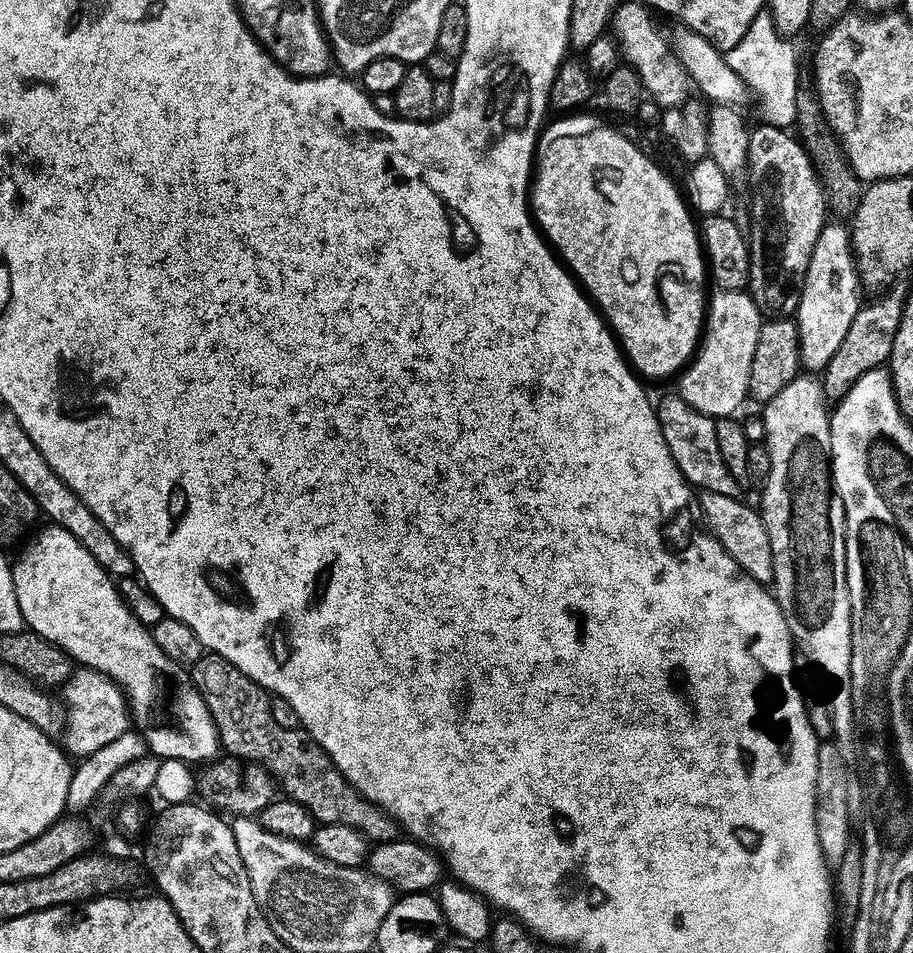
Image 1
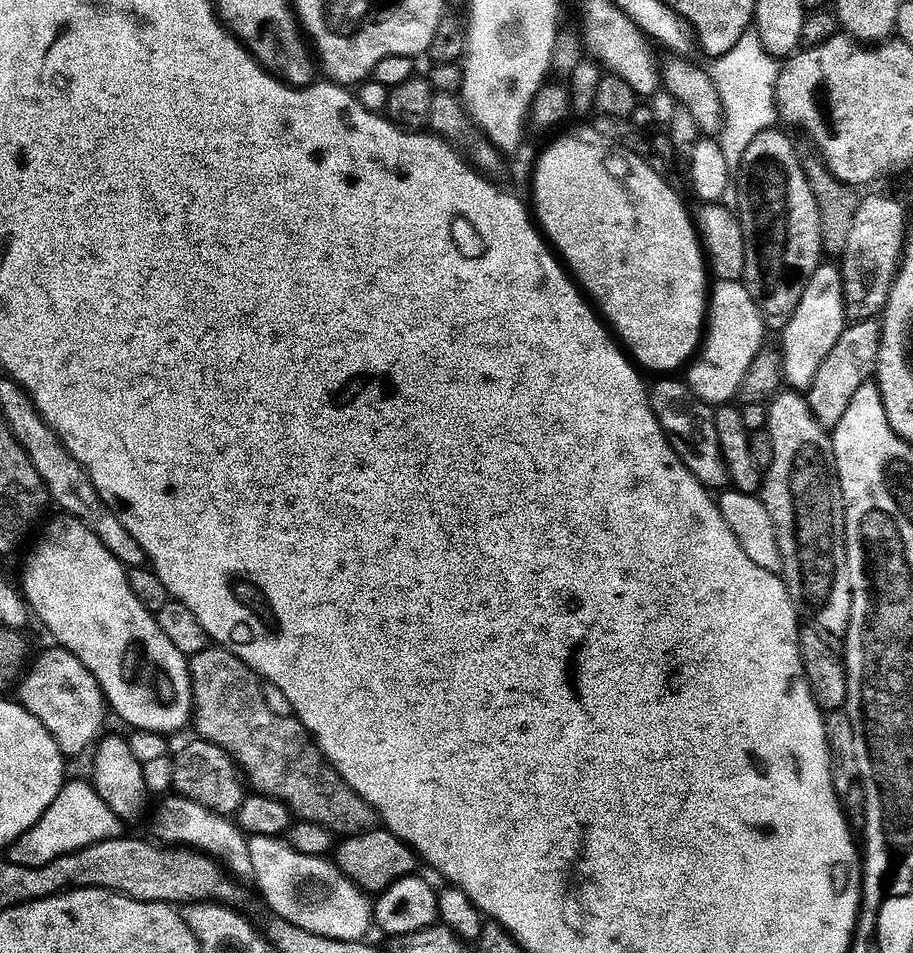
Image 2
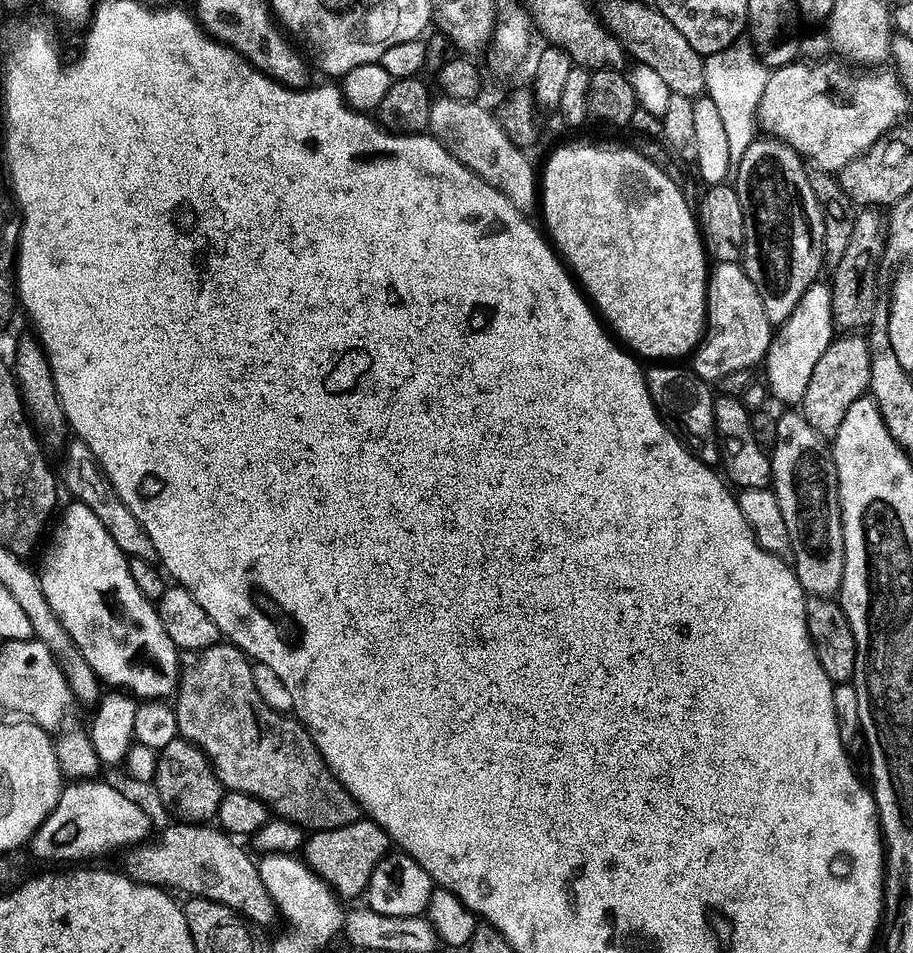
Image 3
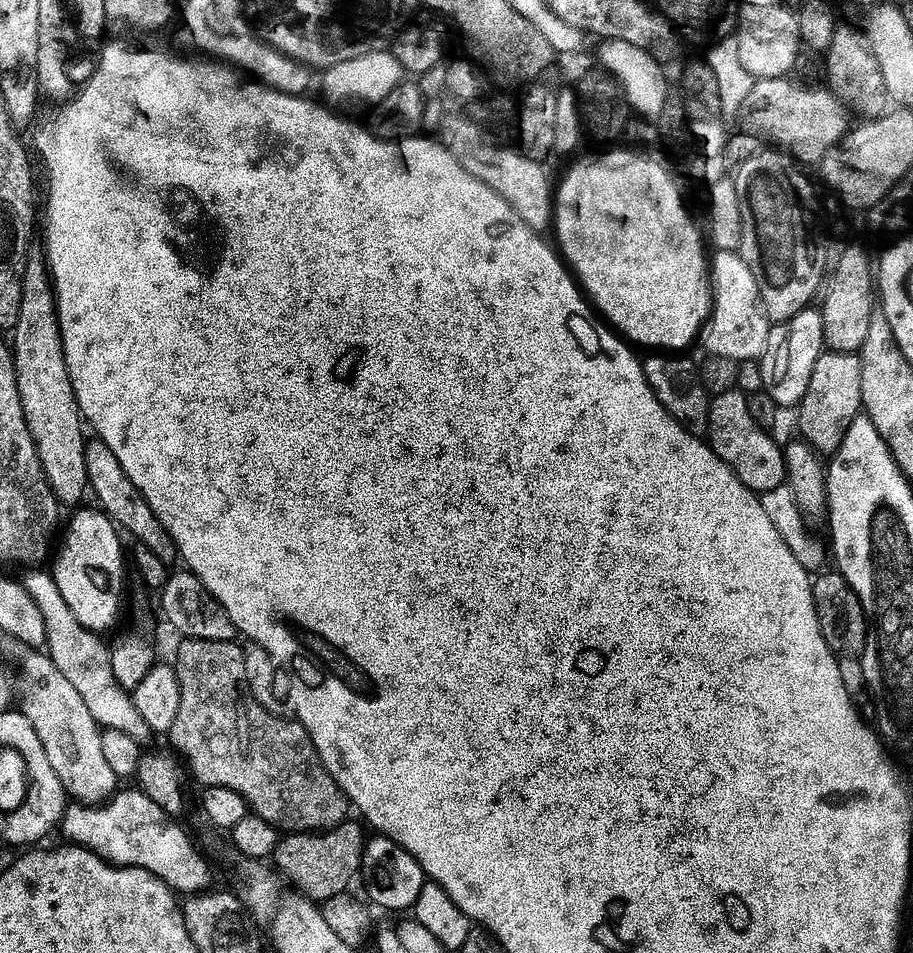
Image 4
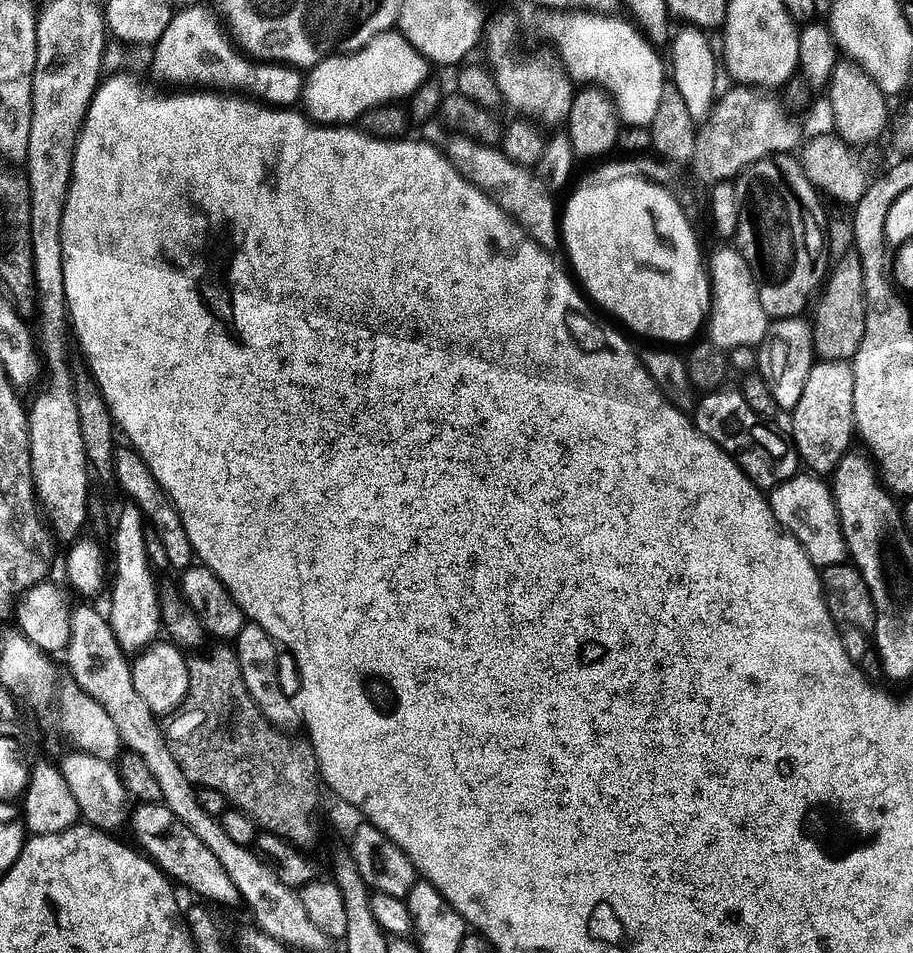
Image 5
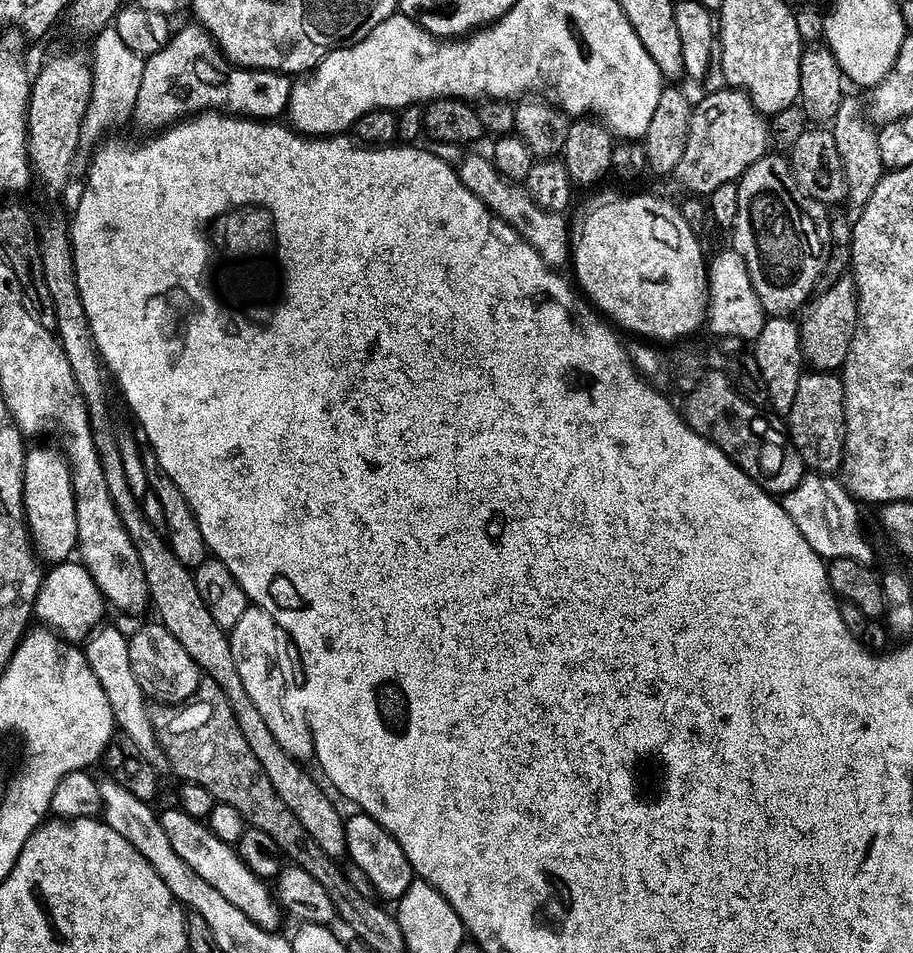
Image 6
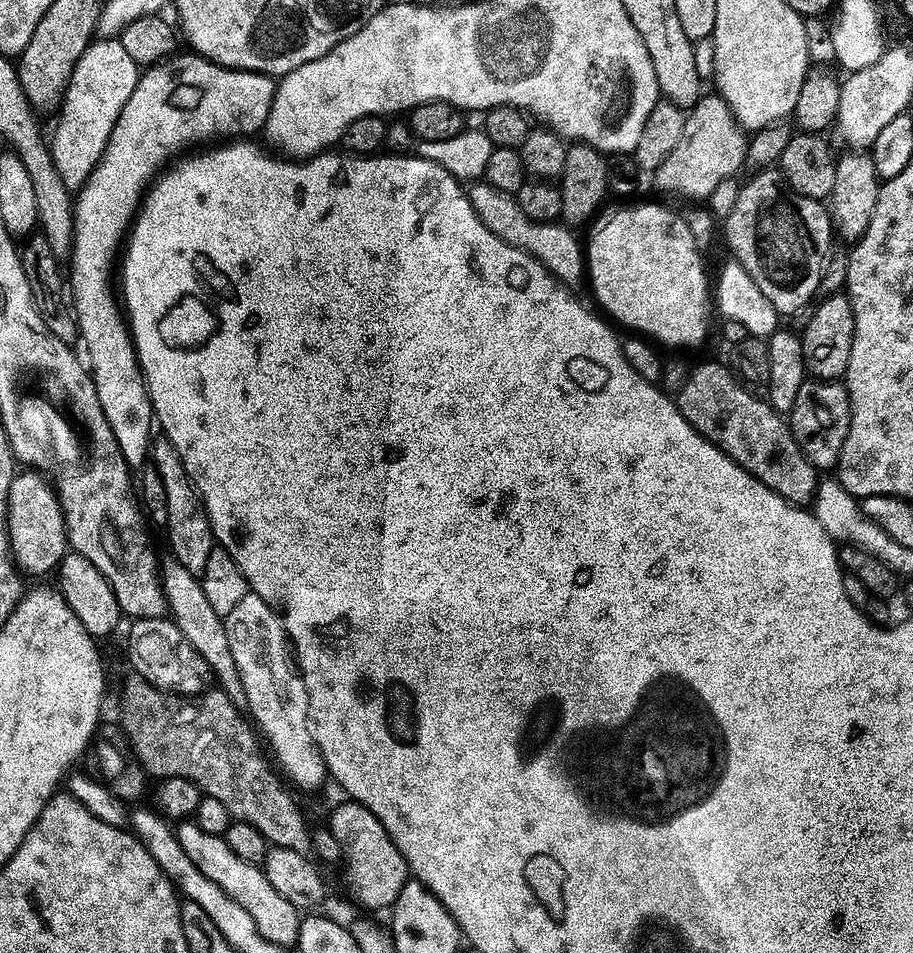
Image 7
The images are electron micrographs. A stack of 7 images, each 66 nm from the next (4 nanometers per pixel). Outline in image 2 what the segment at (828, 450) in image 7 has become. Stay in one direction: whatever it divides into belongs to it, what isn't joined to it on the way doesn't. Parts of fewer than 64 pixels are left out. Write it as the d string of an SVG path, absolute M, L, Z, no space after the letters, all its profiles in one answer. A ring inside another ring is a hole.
M875 319L863 320L847 325L826 360L815 374L813 384L806 394L808 404L816 421L824 428L834 430L842 420L854 394L871 381L876 373L878 351L881 350L882 327Z

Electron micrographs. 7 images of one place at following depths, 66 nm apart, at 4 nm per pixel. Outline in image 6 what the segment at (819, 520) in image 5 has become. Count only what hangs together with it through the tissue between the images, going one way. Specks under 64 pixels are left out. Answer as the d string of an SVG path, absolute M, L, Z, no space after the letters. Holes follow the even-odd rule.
M805 475L804 481L783 497L782 503L790 518L794 518L798 530L802 530L802 536L825 562L853 559L864 565L873 563L872 544L864 533L863 522L860 521L860 506L835 475Z

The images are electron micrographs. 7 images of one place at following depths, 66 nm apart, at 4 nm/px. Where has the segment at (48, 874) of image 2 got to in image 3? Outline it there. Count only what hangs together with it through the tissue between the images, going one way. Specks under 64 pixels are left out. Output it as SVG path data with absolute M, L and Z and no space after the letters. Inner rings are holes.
M176 824L158 842L146 842L131 849L127 853L125 873L139 884L178 890L192 898L226 905L255 927L267 928L279 919L279 909L262 882L259 865L232 836L208 824Z

